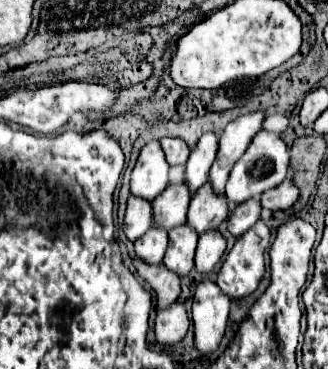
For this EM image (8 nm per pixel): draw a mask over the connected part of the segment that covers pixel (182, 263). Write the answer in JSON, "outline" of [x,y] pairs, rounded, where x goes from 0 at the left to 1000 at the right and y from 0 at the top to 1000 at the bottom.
{"outline":[[[555,610],[555,615],[537,615],[530,626],[518,626],[512,642],[518,642],[518,659],[512,659],[512,680],[500,691],[500,718],[506,718],[506,729],[530,734],[537,745],[567,751],[591,729],[591,680],[598,680],[604,637],[591,637],[591,626],[579,626],[579,615]]]}

